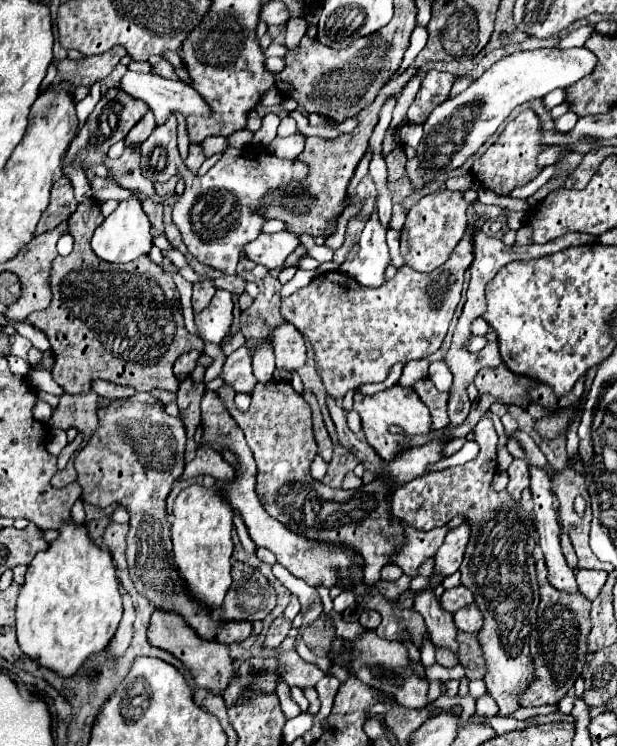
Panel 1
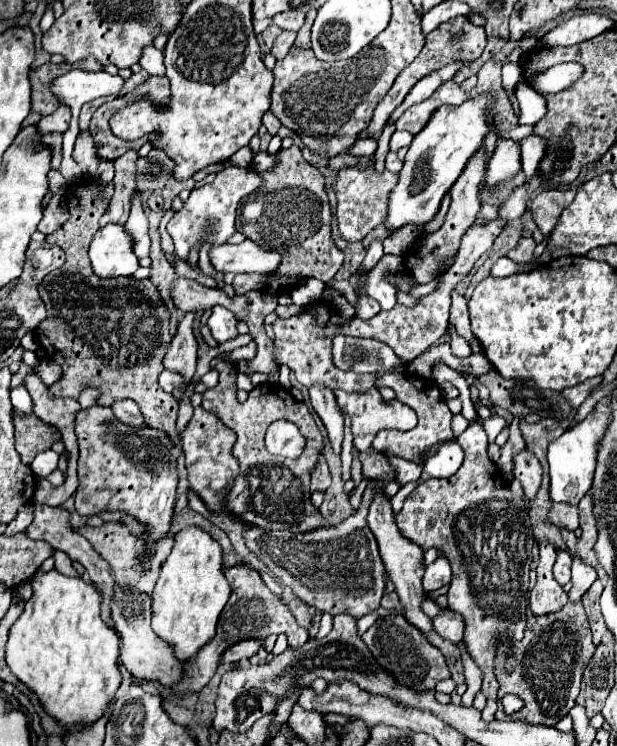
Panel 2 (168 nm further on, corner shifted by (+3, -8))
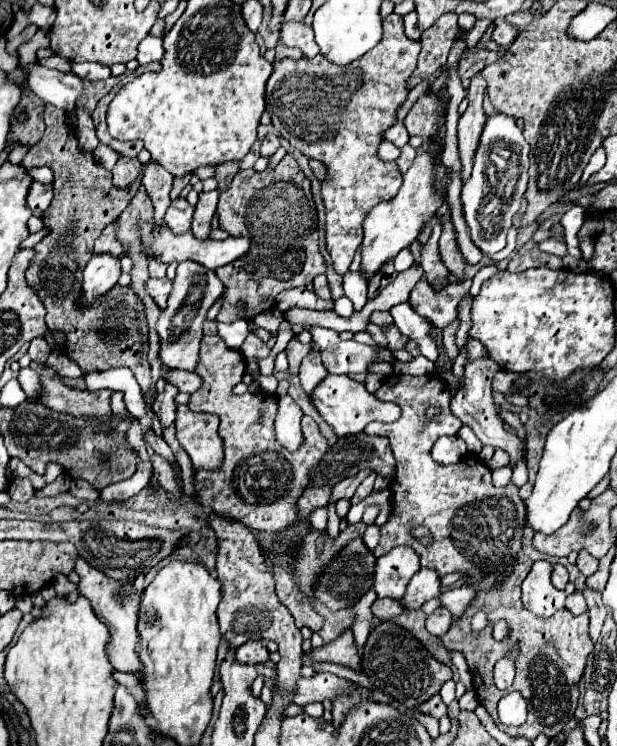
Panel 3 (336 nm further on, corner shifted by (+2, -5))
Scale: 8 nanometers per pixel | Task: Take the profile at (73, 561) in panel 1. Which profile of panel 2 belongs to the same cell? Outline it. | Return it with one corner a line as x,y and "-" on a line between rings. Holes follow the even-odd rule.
56,568
34,574
30,578
30,586
34,594
24,604
24,612
10,628
6,662
10,670
38,694
44,708
56,716
64,728
88,726
104,714
108,704
114,700
118,686
122,684
122,672
116,664
120,640
116,632
110,630
100,618
102,594
94,582
86,582
82,576
64,576

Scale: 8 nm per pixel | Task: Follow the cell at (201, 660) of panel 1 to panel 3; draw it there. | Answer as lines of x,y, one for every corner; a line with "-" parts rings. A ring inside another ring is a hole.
77,557
75,559
75,567
73,571
77,571
79,575
79,595
87,597
95,615
99,617
101,623
107,625
111,639
109,639
109,663
113,665
113,669
117,671
135,671
141,667
141,661
137,659
137,605
139,605
139,595
133,591
133,585
129,581
117,581
111,577
105,577
101,571
93,569
85,559

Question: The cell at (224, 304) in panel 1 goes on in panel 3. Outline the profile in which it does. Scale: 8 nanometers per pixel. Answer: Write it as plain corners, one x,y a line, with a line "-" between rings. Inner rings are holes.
233,321
229,325
217,323
217,327
219,327
219,337
225,341
225,345
229,345
229,349
235,349
235,351
241,347
245,337
249,335
245,321

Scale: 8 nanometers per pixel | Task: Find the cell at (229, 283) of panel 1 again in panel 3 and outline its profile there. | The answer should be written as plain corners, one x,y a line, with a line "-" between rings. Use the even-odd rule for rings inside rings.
147,279
145,283
145,291
147,295
151,295
151,299
159,305
159,309
165,309
167,305
167,297
171,293
171,281
169,279

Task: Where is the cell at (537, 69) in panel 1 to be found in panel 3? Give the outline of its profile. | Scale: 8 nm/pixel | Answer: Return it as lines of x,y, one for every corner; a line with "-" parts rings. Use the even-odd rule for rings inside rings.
439,145
425,147
423,153
419,153
415,157
409,171
403,175
403,187
399,189
397,197
393,197
393,201
377,205
365,217
365,221
363,221
365,239
361,245
361,275
367,281
371,281
371,277
377,275
387,261
395,259
401,249
411,245
411,241
421,231
421,225
425,225
433,217
433,213
437,211
437,205
441,205
441,197
445,195
445,191
435,191
435,181
445,183
447,171
439,161
437,147

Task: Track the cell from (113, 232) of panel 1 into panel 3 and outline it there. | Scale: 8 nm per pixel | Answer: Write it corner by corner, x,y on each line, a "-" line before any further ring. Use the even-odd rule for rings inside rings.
93,255
83,271
83,283
81,283
81,295
79,303
83,307
93,305
93,301
101,295
105,295
119,279
121,267
119,257
109,255

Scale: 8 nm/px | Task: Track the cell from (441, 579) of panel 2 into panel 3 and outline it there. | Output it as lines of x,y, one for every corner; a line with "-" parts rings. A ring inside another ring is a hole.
421,569
411,577
405,589
405,595
401,597
401,603
409,611
419,609
425,601
439,595
439,585
441,585
441,579
433,569

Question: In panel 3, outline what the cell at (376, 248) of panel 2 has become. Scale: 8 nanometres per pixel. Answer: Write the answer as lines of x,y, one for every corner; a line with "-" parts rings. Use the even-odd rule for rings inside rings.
359,271
347,273
343,277
343,289
345,289
345,295
351,299
355,311
361,311
363,305
367,303
367,281
361,279
361,273

